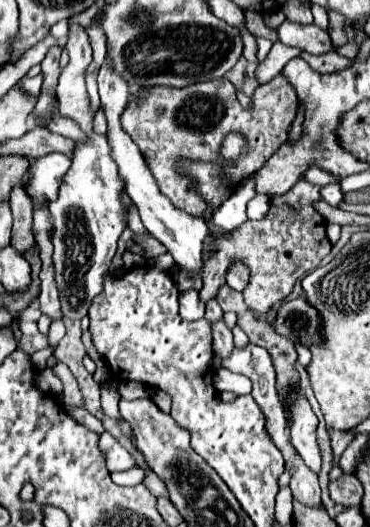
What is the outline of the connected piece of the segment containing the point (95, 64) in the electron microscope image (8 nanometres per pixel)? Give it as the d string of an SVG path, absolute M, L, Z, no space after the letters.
M94 23L88 27L88 31L94 33L94 59L92 59L92 63L88 65L86 75L96 73L96 71L102 67L102 61L106 59L106 37L104 37L104 33L102 33L100 27L94 25Z

